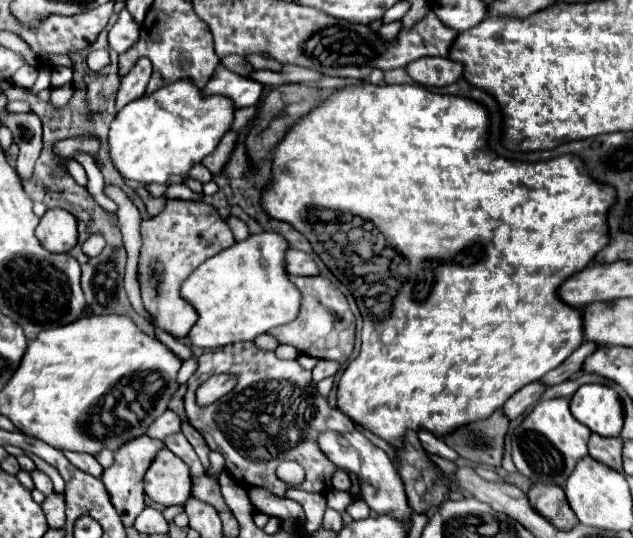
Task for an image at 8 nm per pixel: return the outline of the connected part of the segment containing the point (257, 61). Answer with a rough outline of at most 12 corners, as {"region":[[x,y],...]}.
{"region":[[250,54],[246,60],[255,70],[279,72],[282,65],[266,60],[259,54]]}

